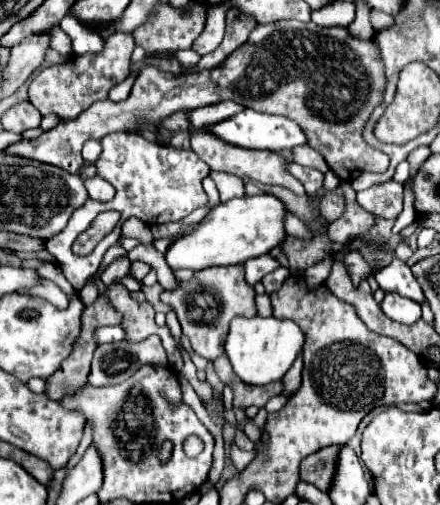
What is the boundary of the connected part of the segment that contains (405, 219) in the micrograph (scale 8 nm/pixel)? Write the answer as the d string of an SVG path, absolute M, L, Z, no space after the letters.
M409 188L404 189L403 210L396 218L393 233L400 233L402 229L411 225L416 219L413 191Z

